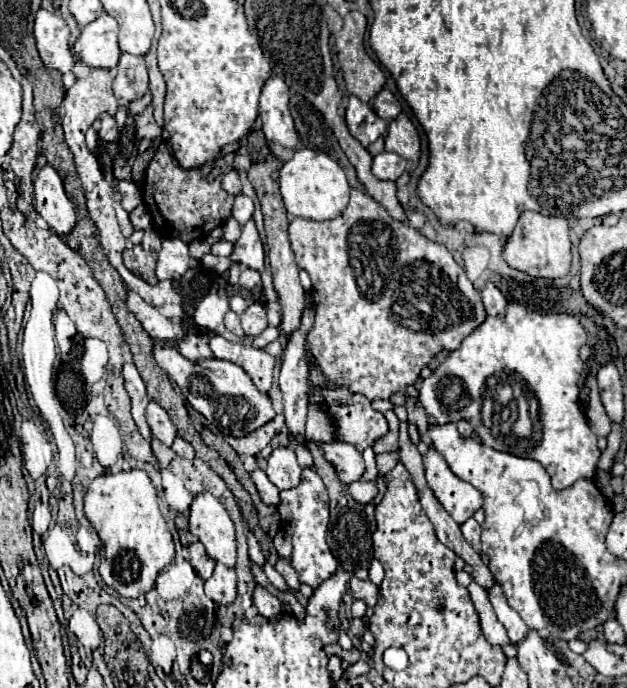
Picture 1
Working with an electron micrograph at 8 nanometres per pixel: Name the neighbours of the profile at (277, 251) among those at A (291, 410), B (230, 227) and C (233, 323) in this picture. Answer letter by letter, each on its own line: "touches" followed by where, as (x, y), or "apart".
A: touches (300, 323)
B: apart
C: apart

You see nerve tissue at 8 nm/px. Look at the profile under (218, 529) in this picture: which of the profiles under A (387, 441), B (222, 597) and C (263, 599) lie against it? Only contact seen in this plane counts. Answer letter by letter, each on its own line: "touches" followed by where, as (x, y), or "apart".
A: apart
B: touches (224, 563)
C: apart

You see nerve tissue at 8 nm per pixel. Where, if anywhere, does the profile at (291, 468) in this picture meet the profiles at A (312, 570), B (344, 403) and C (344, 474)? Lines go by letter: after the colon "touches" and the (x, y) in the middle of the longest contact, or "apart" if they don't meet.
A: touches (296, 485)
B: apart
C: apart

